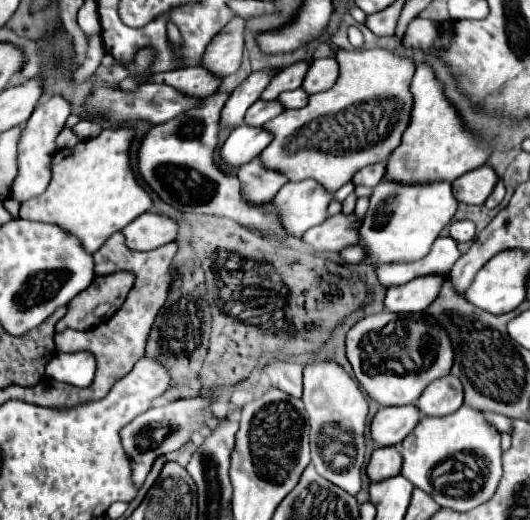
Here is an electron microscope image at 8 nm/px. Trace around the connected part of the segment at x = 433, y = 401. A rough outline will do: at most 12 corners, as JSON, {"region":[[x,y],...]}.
{"region":[[446,375],[430,383],[416,405],[442,417],[460,409],[460,379]]}

